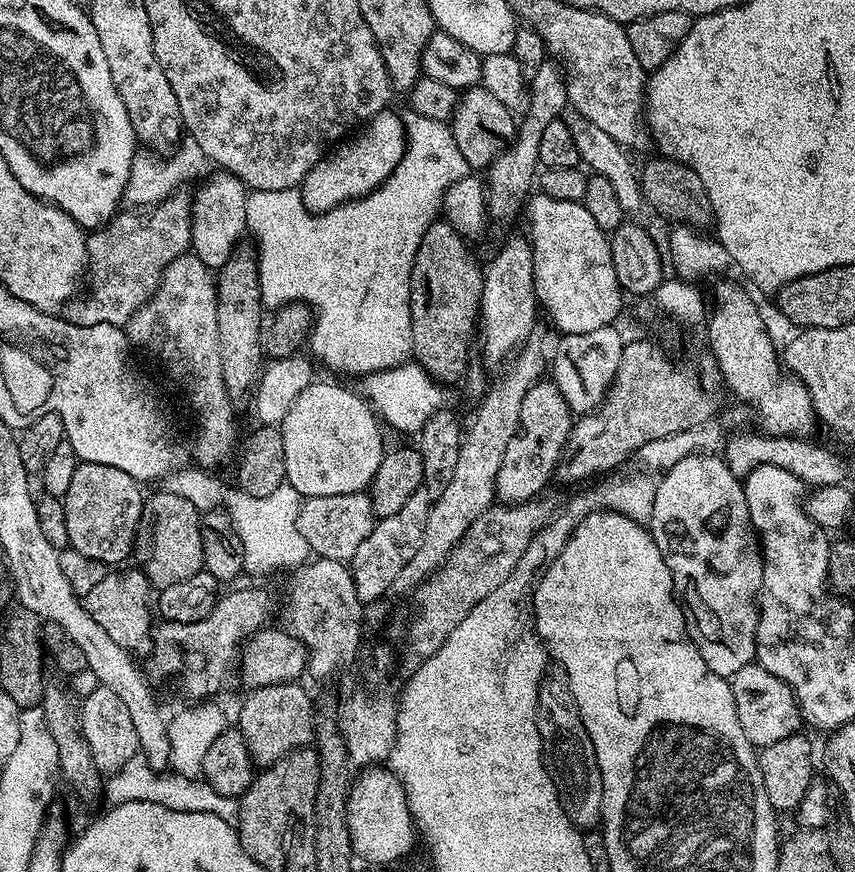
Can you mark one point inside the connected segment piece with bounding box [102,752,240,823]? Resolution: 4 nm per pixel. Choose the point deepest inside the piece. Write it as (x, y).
(137, 780)

